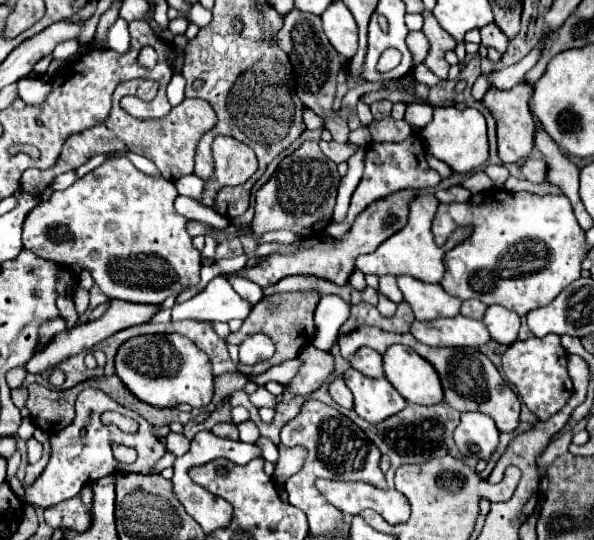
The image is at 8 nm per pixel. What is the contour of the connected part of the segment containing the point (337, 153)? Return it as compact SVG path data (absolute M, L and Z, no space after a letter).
M320 141L320 149L334 163L344 163L344 161L348 161L350 155L356 153L356 145L342 145L342 143L336 143L336 141L330 141L330 143Z

